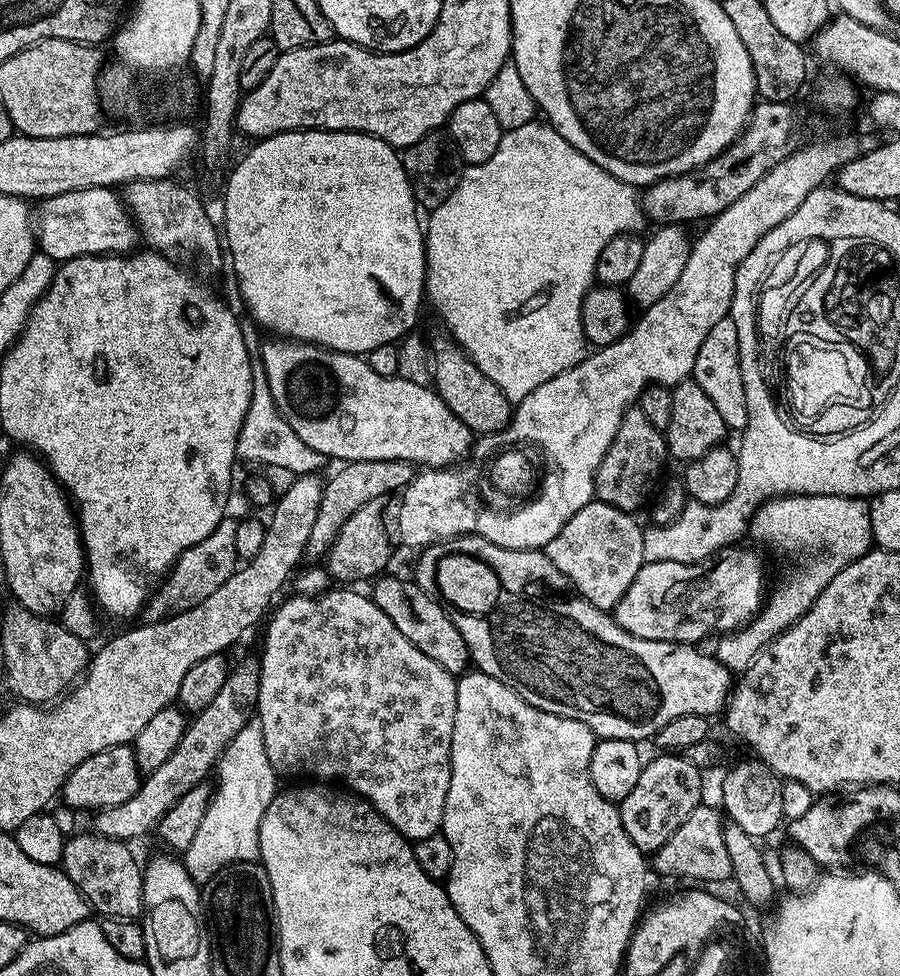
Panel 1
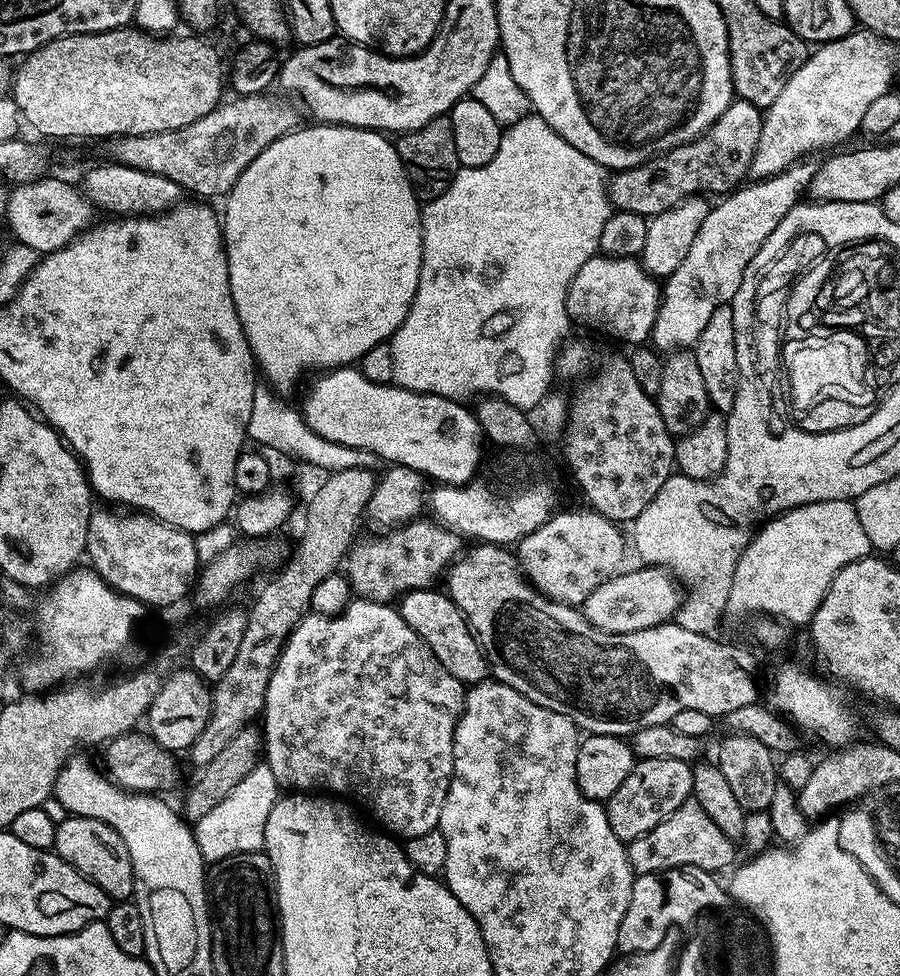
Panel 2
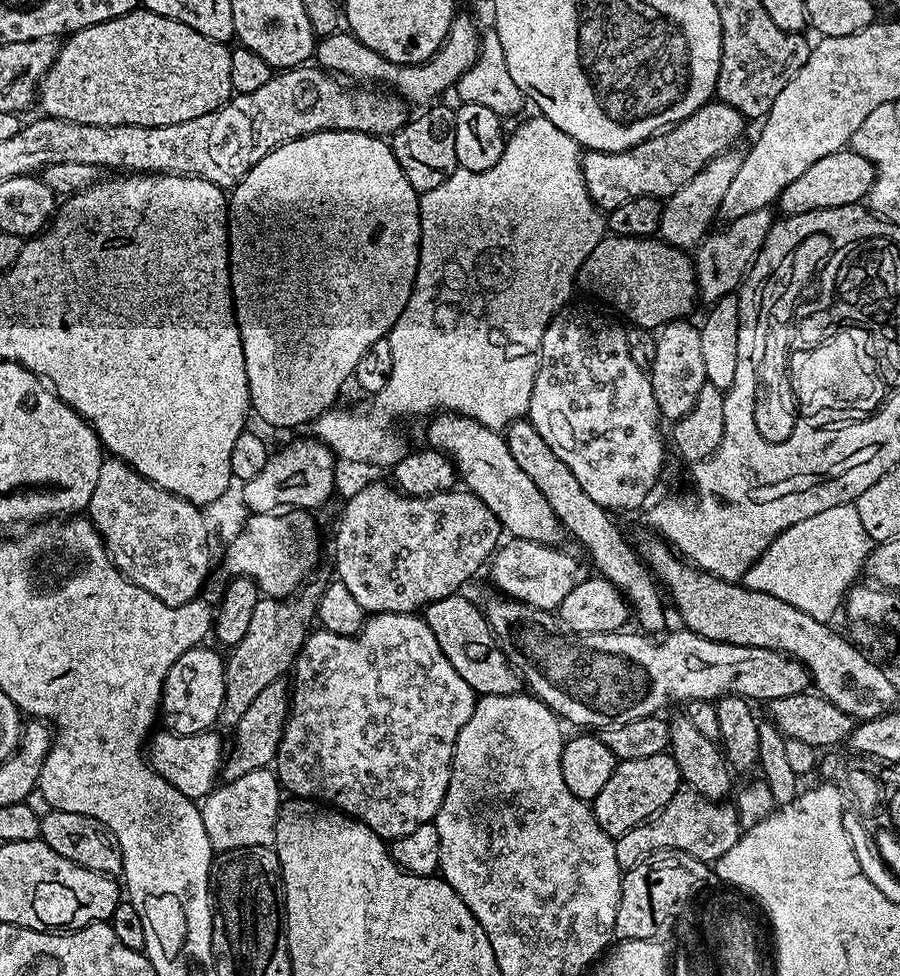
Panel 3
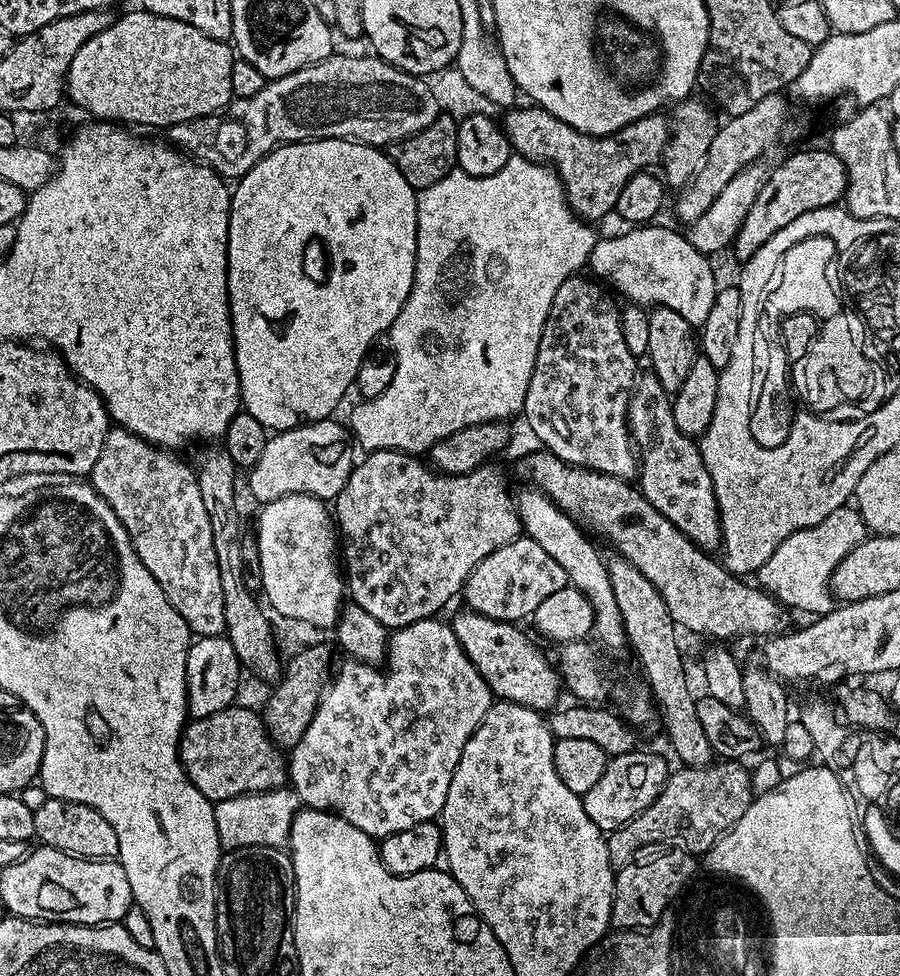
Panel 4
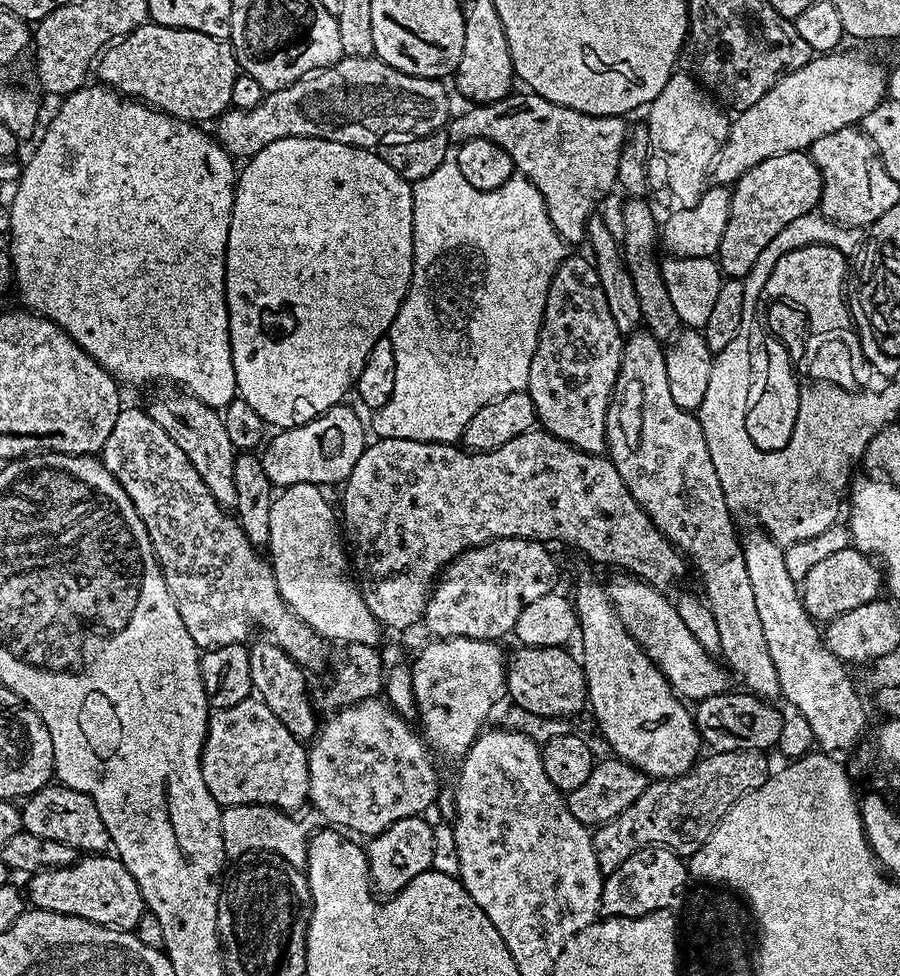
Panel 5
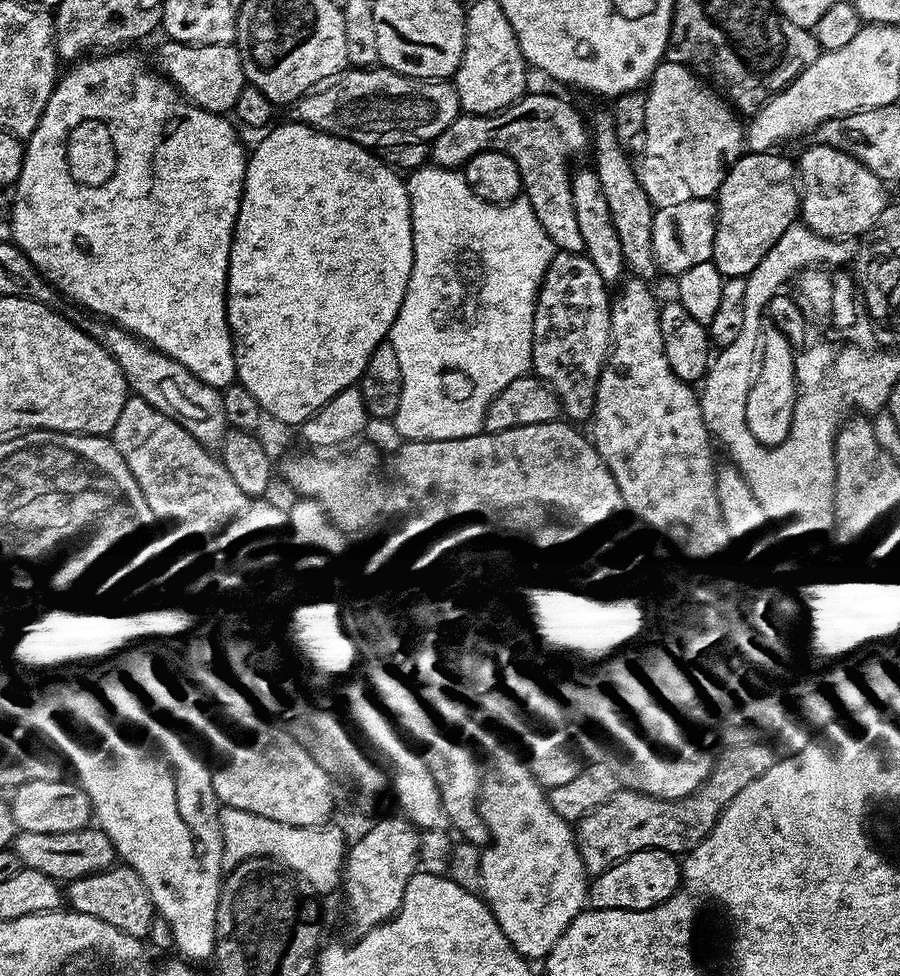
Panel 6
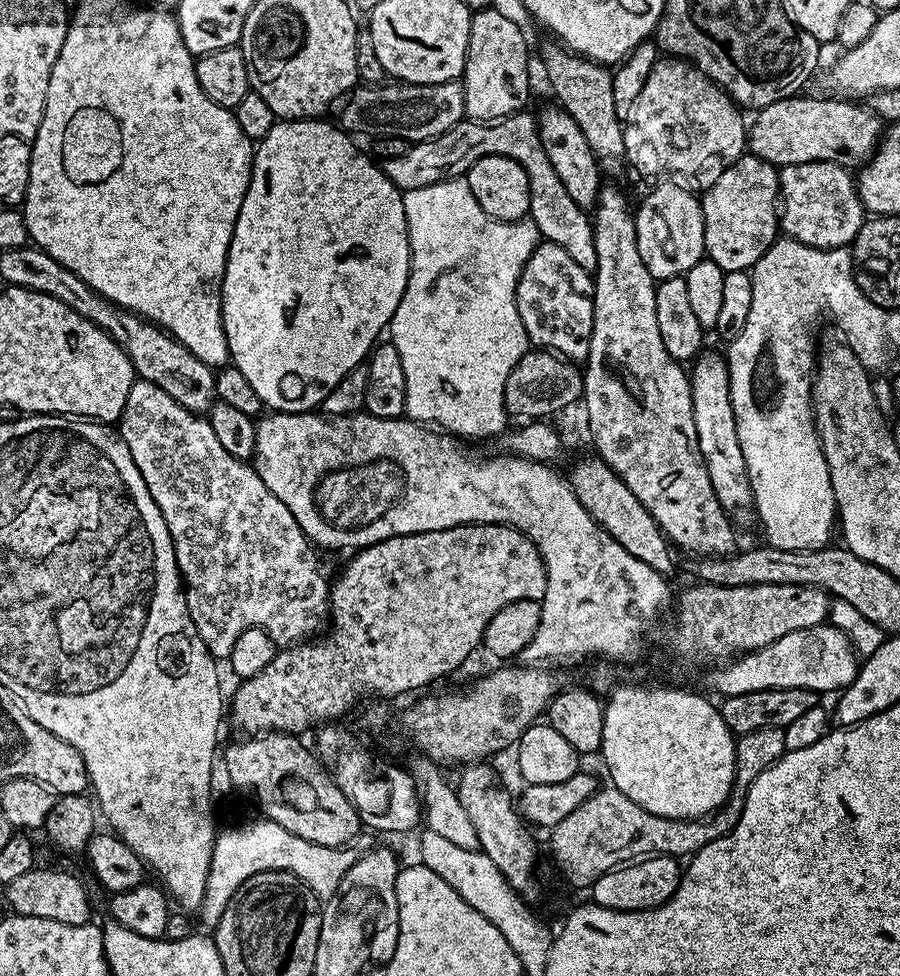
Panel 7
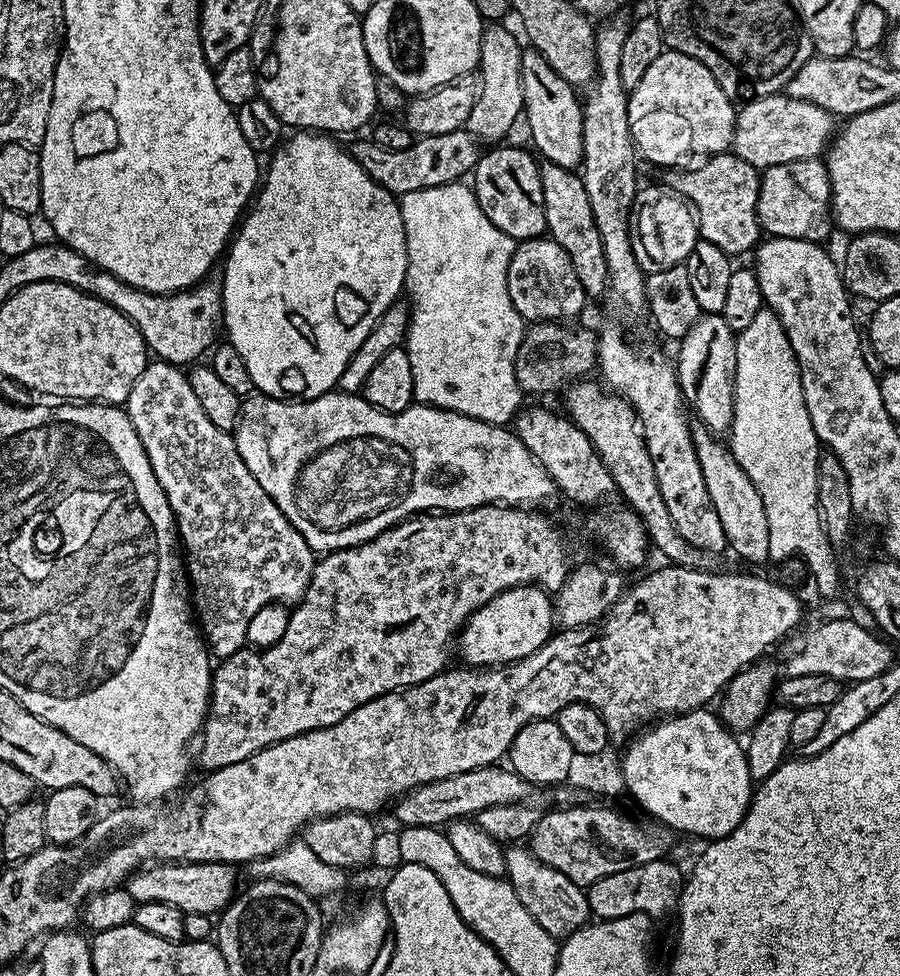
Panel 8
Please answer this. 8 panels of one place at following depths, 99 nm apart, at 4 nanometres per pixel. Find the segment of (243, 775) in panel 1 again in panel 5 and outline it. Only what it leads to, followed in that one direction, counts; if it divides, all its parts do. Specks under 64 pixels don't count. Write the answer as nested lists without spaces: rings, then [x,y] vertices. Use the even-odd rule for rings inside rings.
[[[239,804],[224,808],[220,813],[222,842],[225,857],[244,856],[247,852],[273,852],[295,868],[303,869],[308,862],[308,841],[314,831],[313,825],[299,824],[295,815],[272,808],[269,804]]]

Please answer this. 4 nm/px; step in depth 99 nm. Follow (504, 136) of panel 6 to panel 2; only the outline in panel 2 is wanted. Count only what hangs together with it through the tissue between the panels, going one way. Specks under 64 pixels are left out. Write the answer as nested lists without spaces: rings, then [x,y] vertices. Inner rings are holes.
[[[739,98],[713,122],[697,140],[686,142],[669,152],[661,152],[633,168],[619,169],[611,177],[607,199],[621,212],[651,218],[678,206],[691,196],[720,192],[727,194],[743,185],[754,152],[762,138],[764,118],[761,109]]]

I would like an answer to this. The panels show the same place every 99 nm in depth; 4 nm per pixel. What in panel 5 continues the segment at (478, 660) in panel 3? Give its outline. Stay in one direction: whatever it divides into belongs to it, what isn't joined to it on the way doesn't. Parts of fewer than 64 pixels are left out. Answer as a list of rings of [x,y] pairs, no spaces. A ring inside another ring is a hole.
[[[517,647],[517,652],[511,653],[510,659],[506,664],[508,674],[508,691],[511,703],[523,710],[528,710],[533,714],[556,716],[563,718],[573,718],[580,711],[585,711],[588,703],[588,687],[584,677],[583,663],[575,655],[568,653],[567,647],[563,648],[525,648]]]

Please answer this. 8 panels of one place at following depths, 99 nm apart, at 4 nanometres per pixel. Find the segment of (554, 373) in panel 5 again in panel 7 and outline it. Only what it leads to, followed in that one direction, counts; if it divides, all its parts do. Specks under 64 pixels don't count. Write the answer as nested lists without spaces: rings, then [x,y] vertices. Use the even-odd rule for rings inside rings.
[[[547,242],[536,245],[518,278],[516,305],[518,318],[522,318],[529,341],[537,349],[554,352],[573,362],[588,359],[590,334],[594,330],[593,283],[593,273],[582,270],[562,246]]]

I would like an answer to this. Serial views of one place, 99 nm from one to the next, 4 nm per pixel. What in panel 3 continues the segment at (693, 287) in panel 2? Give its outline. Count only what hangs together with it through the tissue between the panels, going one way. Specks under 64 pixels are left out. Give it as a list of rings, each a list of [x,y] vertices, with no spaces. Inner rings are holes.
[[[763,208],[754,214],[746,214],[737,220],[727,221],[721,232],[713,231],[695,249],[696,287],[701,301],[715,302],[723,296],[733,295],[739,289],[745,272],[748,271],[758,254],[758,250],[764,244],[766,234],[772,229],[774,220],[773,217],[768,217],[769,214],[769,209]]]

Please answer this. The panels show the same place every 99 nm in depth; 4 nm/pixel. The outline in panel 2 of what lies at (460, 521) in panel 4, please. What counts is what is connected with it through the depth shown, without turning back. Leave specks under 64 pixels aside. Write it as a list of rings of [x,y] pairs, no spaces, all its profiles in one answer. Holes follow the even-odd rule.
[[[417,518],[409,520],[398,528],[385,531],[383,534],[372,534],[369,540],[357,539],[346,557],[346,575],[352,584],[353,593],[357,597],[366,600],[378,600],[381,602],[396,602],[407,592],[422,590],[433,587],[436,579],[443,577],[454,561],[461,555],[462,537],[460,533],[452,531],[451,528],[437,524],[435,519]]]

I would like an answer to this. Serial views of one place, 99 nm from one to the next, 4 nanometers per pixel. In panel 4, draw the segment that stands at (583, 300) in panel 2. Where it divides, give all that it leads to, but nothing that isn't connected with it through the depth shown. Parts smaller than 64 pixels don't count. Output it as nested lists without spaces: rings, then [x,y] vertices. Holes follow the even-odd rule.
[[[636,226],[621,236],[597,239],[587,263],[591,275],[600,282],[609,280],[633,305],[669,308],[693,326],[704,324],[718,291],[711,259],[698,251],[683,231],[652,227],[656,226]]]

